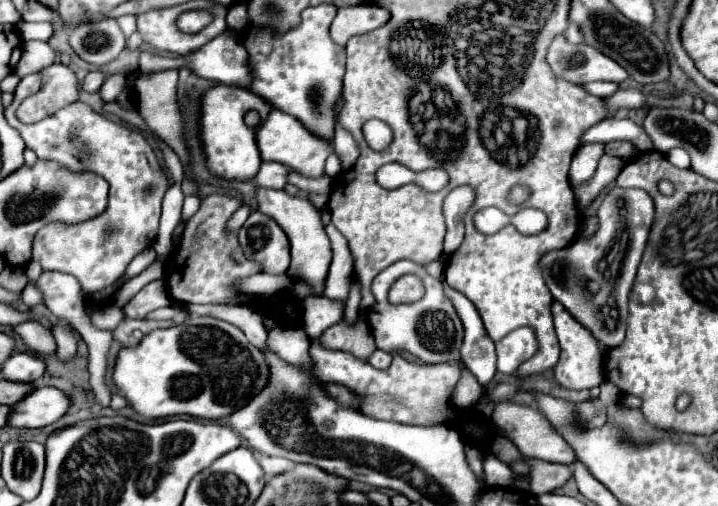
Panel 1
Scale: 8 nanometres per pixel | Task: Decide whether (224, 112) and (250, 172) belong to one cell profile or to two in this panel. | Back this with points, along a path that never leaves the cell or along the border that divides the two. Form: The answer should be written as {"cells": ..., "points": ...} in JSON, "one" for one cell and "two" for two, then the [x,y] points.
{"cells":"one","points":[[252,155]]}

